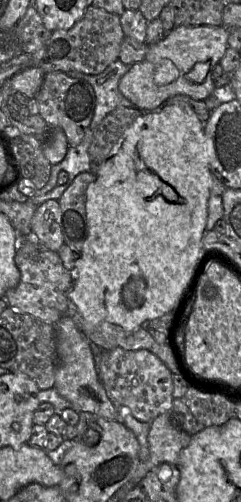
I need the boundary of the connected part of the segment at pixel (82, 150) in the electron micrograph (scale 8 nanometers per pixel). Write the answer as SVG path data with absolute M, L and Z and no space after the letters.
M87 133L84 140L79 145L69 146L64 159L51 166L50 178L44 187L37 189L37 196L51 191L58 185L58 175L62 170L68 173L68 182L71 182L79 173L90 171L91 162L88 148L92 141L92 135L93 133Z

